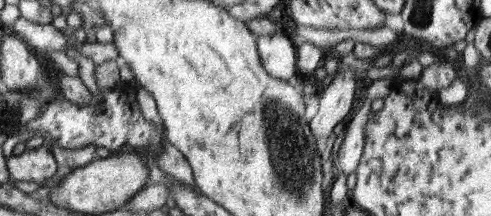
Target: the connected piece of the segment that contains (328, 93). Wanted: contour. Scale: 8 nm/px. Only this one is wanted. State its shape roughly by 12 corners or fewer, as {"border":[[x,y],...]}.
{"border":[[346,67],[319,94],[309,126],[333,139],[354,104],[356,68]]}

